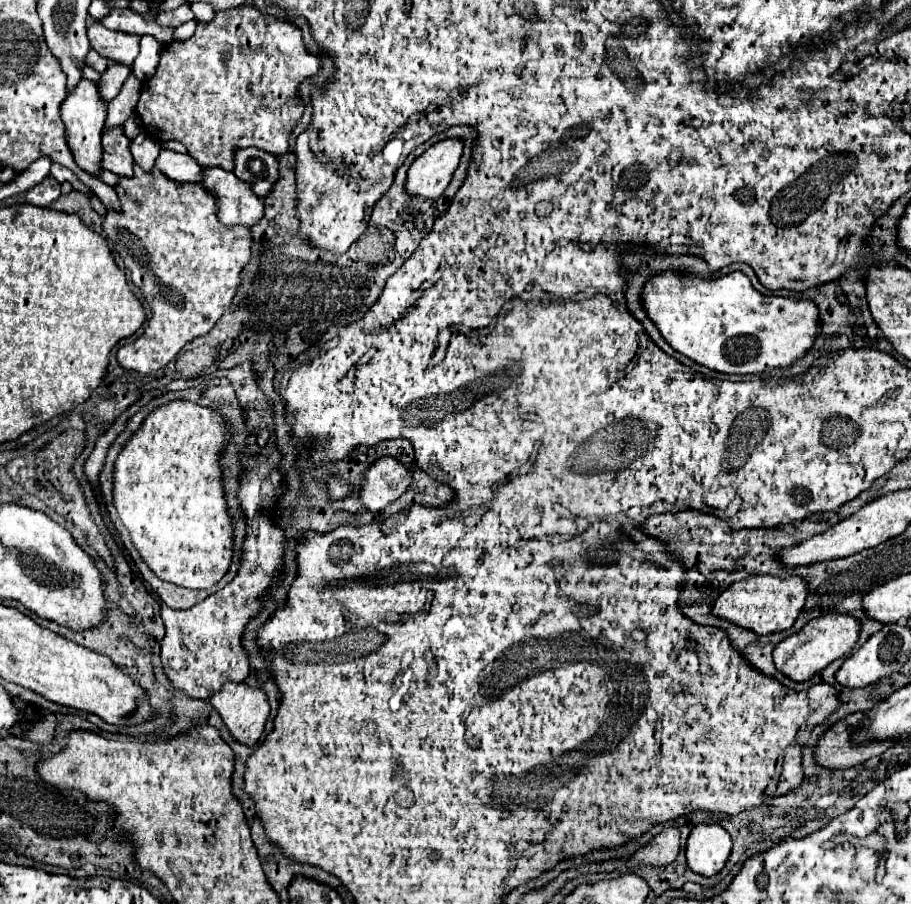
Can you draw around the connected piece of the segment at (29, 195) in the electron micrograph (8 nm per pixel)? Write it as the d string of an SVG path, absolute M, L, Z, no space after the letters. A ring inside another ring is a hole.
M46 176L42 183L30 187L28 191L22 193L22 197L24 197L26 203L30 203L30 205L38 205L38 207L40 207L40 205L42 205L42 207L50 205L50 203L60 195L61 185L50 176Z

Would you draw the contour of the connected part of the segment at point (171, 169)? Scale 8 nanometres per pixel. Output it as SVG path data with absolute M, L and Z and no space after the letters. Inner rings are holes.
M162 149L156 159L156 167L160 167L160 171L164 171L164 175L168 175L180 183L182 181L200 183L202 167L196 165L190 155L180 155L180 153Z

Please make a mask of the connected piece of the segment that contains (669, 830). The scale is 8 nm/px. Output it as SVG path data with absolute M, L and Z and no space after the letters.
M670 825L662 829L648 845L640 847L632 853L632 865L636 863L650 863L650 865L668 865L676 859L680 849L680 829Z

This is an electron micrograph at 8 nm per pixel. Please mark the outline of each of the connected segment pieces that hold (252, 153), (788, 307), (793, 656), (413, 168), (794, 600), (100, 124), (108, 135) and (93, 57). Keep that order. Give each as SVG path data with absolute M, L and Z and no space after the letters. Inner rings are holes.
M246 147L246 149L236 149L234 151L234 169L232 173L250 183L252 191L258 197L264 197L270 193L272 183L276 183L278 175L278 161L272 153L260 151L256 147Z
M664 271L646 283L642 303L662 337L682 355L720 373L762 373L766 369L788 369L796 359L808 355L822 331L820 309L810 299L792 299L758 293L742 271L728 273L714 281L682 277L678 271Z
M826 613L826 615L820 615L812 621L808 621L798 633L794 633L792 637L778 643L776 651L774 651L774 663L790 679L806 681L814 673L822 671L826 665L836 661L838 657L850 653L858 641L858 637L860 637L860 621L854 615Z
M458 139L438 141L430 149L426 149L408 169L406 177L406 191L410 197L418 199L438 199L454 169L458 167L462 155L462 143Z
M748 575L746 579L732 583L728 589L720 593L720 597L714 603L714 615L724 617L750 631L756 631L758 635L786 631L794 625L796 617L804 609L806 589L808 589L808 579L800 575L792 575L786 579L774 575Z
M80 79L80 83L68 91L66 99L60 105L60 115L62 121L66 125L66 133L68 133L68 147L78 163L78 167L82 167L84 171L98 175L100 167L100 137L102 137L102 129L104 129L104 119L106 119L106 103L100 99L94 81L90 79Z
M110 127L104 131L104 151L102 167L116 175L132 175L132 153L130 137L124 135L124 127Z
M90 51L90 53L86 55L86 65L90 65L92 69L96 69L98 73L104 73L104 69L108 67L108 61L106 61L104 57L96 55L96 51Z

